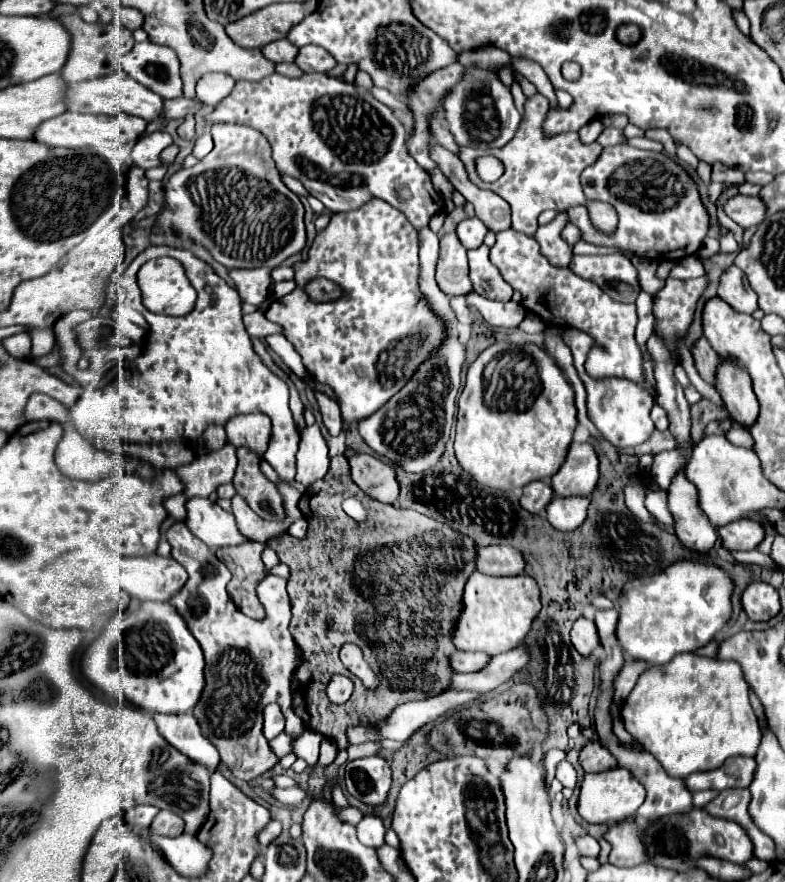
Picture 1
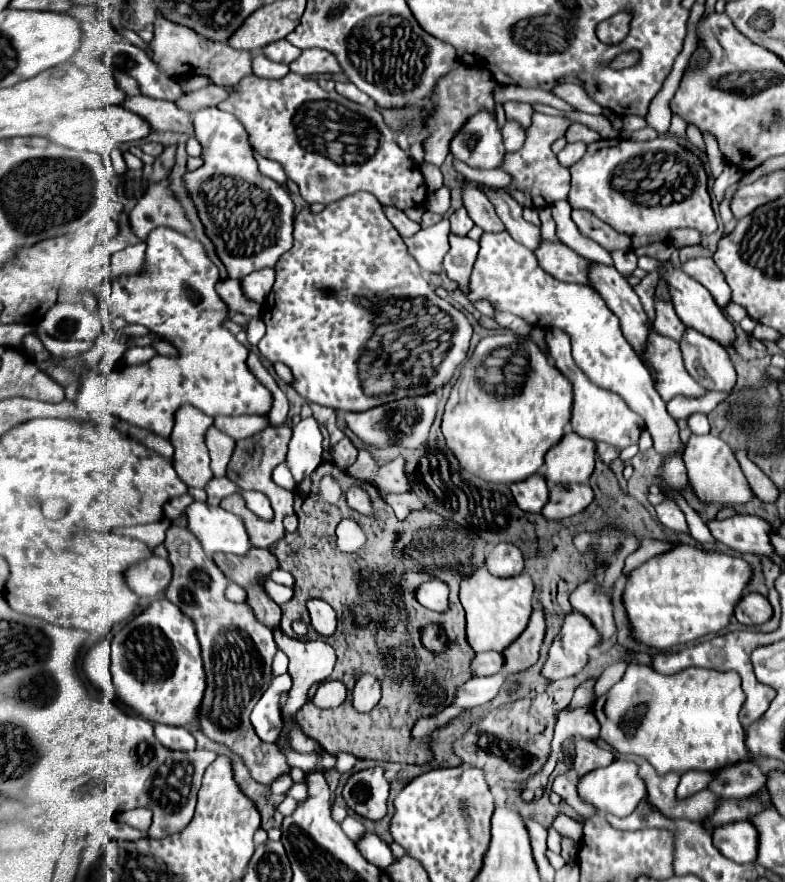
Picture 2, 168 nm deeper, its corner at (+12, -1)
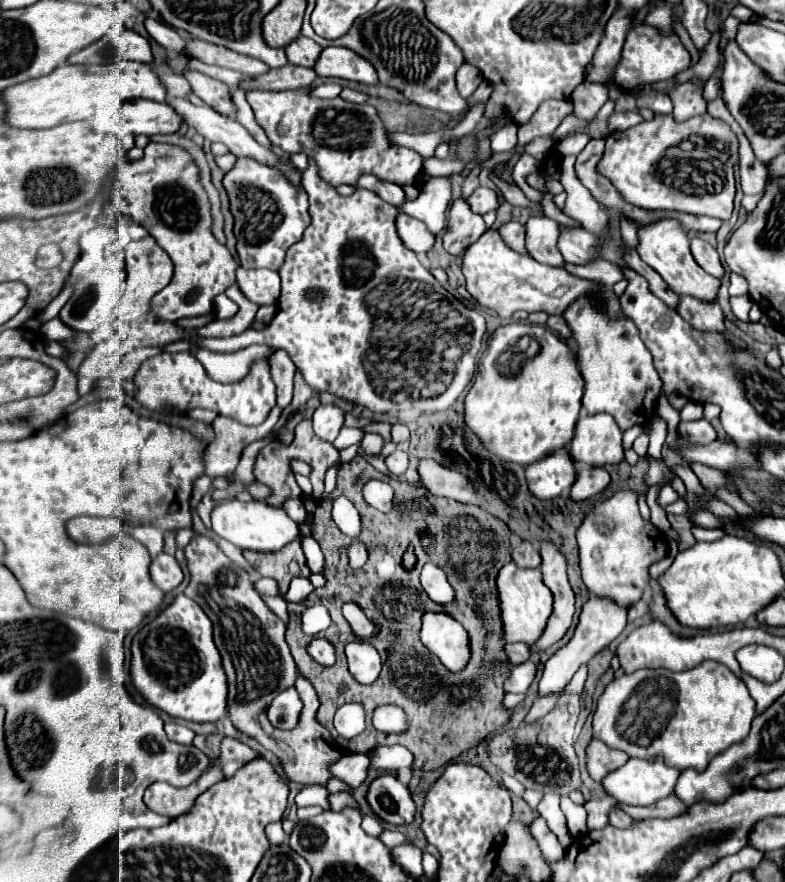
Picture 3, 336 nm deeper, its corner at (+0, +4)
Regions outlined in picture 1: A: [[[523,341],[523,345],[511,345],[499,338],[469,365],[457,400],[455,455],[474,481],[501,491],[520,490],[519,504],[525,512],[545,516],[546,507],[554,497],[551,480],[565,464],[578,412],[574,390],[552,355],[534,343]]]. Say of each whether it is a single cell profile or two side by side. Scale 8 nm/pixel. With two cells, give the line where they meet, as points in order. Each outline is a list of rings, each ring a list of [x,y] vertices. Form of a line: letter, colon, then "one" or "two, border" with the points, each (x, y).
A: two, border (550, 483), (538, 479), (529, 482), (519, 489)

